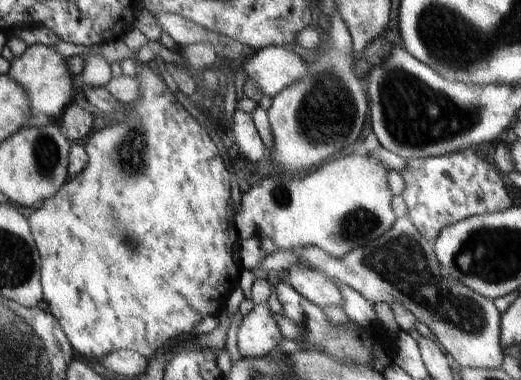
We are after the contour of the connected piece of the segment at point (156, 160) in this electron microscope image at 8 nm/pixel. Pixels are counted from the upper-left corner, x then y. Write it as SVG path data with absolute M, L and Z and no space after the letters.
M138 63L138 68L139 72L135 78L139 84L138 100L118 114L119 120L116 124L91 133L91 136L83 141L84 149L88 154L85 170L77 176L70 177L55 196L45 199L44 204L33 210L28 218L41 261L40 281L43 287L43 298L49 304L50 313L61 325L71 346L85 358L101 359L110 352L129 349L149 360L163 351L163 346L169 340L181 334L195 336L195 326L205 316L219 316L225 309L226 300L238 286L239 275L243 270L238 256L241 237L234 223L235 214L227 206L227 200L231 194L229 183L232 176L225 167L217 146L208 133L201 128L199 122L170 92L160 70L154 64Z

